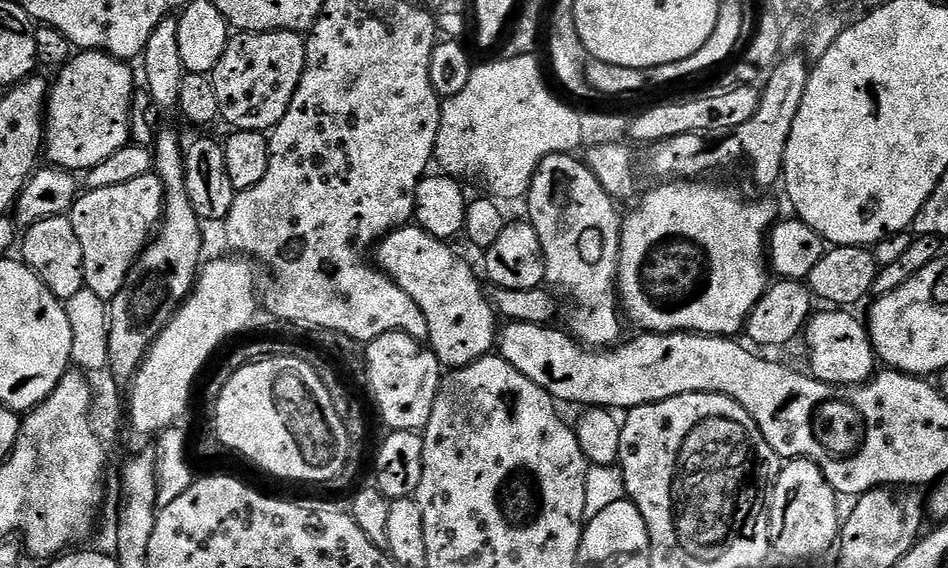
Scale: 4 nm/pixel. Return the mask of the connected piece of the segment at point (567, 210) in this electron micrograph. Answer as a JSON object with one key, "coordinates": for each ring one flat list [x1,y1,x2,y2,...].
{"coordinates":[[554,154,542,161,526,197,527,219,542,242,547,283,552,283,561,297,568,296,572,307,567,331,581,344,604,350,621,339,622,306,614,289,620,269,622,216,616,213,617,201,602,190,587,163,576,158,572,154]]}

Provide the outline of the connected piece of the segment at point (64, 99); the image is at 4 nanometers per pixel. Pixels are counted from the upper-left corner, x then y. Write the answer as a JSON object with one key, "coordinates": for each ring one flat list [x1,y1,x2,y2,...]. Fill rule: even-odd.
{"coordinates":[[81,51,73,55,59,69,60,77,54,80,46,105,46,160,49,165,67,168,73,174,106,162,110,154,122,150,130,142,132,134,132,72,127,63,108,56,105,52]]}

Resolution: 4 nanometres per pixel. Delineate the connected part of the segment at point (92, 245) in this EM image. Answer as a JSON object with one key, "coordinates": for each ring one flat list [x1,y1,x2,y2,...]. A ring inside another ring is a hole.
{"coordinates":[[155,174,134,178,134,182,122,182,122,186,106,186,106,190,77,195,70,219,82,245,84,287,94,290,105,302,111,302,128,281,136,257,148,247,163,210,164,185]]}

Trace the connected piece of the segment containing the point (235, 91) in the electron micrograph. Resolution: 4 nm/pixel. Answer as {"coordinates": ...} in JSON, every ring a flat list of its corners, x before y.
{"coordinates":[[246,32,233,35,226,46,226,54,222,54,218,66,210,74,218,94,220,120,228,123,232,130,271,133,278,122,282,122,294,98,294,90,298,90,307,53,305,37,299,32]]}

